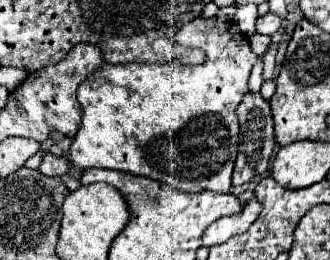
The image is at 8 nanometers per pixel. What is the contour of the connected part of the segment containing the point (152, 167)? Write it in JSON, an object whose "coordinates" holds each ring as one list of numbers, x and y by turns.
{"coordinates":[[198,17,184,25,176,39,180,45,204,49,208,55,206,63,182,65,180,71,176,63,102,63,98,71,88,75,84,83,80,83,78,101,82,105,82,125,70,147,70,161,74,167,126,171,132,175,162,181,168,187,186,193,230,191,240,137,236,107,248,91,248,77,258,55,250,49,248,37,244,37,230,21]]}

